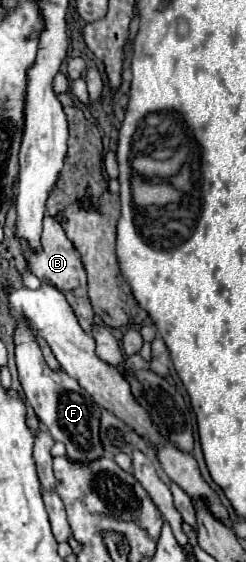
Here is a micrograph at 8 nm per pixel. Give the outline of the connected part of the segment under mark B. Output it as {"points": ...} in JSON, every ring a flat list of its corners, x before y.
{"points":[[45,217,43,219,43,235,41,235,41,249,39,251,31,251,29,247,25,247,25,261,29,265,29,271,41,279,43,283,47,285,53,285,57,287,69,301,69,305,73,307,75,315,79,317,79,325,91,333,91,327,93,327,93,319,95,319,95,313,93,313,93,307,89,303,89,297,87,297,87,281,85,281,85,269,83,269,83,263,81,263,81,255,79,251,73,247,73,243,67,239,61,223,55,219,55,217]]}

